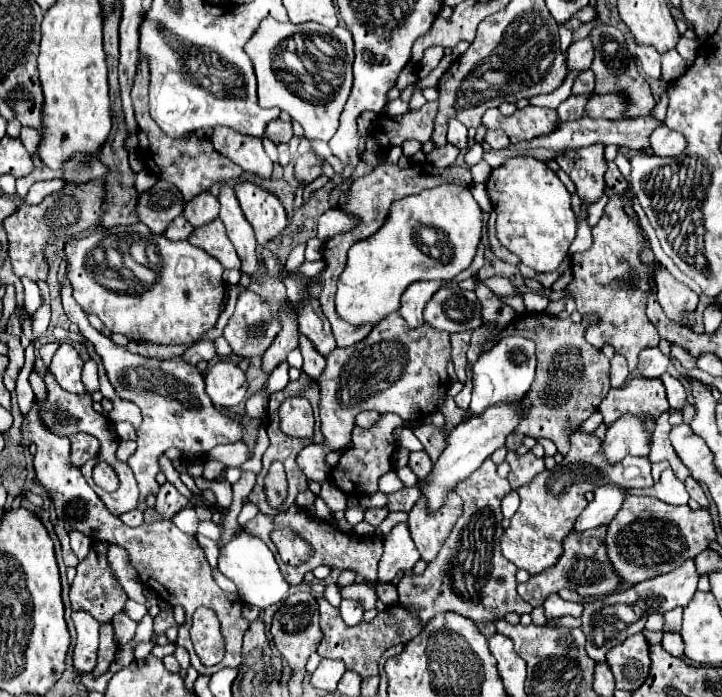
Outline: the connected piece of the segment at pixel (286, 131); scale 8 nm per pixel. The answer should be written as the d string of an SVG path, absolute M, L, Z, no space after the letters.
M278 118L278 120L274 120L274 122L268 124L264 136L270 138L274 144L286 144L294 136L294 130L292 130L290 122L284 122L284 120Z

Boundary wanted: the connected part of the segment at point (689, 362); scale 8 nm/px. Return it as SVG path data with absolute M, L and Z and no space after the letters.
M672 344L672 355L680 362L684 372L689 374L697 368L697 358L687 353L678 344Z

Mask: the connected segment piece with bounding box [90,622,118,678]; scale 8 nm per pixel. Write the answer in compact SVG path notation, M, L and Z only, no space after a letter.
M108 622L108 624L100 626L98 664L96 664L96 668L94 668L90 674L92 674L94 678L102 676L102 674L110 668L110 664L112 664L112 660L114 660L116 652L118 652L118 642L116 642L116 636L114 636L114 628L112 628L112 624Z

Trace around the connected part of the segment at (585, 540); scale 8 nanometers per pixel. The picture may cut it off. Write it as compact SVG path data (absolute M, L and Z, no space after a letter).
M606 526L588 530L586 534L578 534L578 532L568 534L564 538L564 552L558 558L558 562L552 568L546 568L544 572L530 576L528 582L518 584L518 594L536 608L542 606L550 594L556 594L562 588L576 590L580 596L598 596L620 588L618 578L614 578L614 570L610 570L610 562L606 562L604 534L606 534Z

